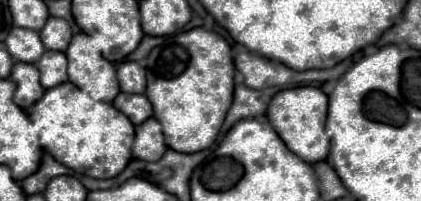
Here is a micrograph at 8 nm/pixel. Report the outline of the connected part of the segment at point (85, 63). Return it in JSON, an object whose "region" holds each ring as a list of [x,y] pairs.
{"region":[[[75,34],[65,54],[69,60],[69,80],[83,94],[101,102],[115,100],[119,94],[115,66],[93,48],[87,34]]]}

